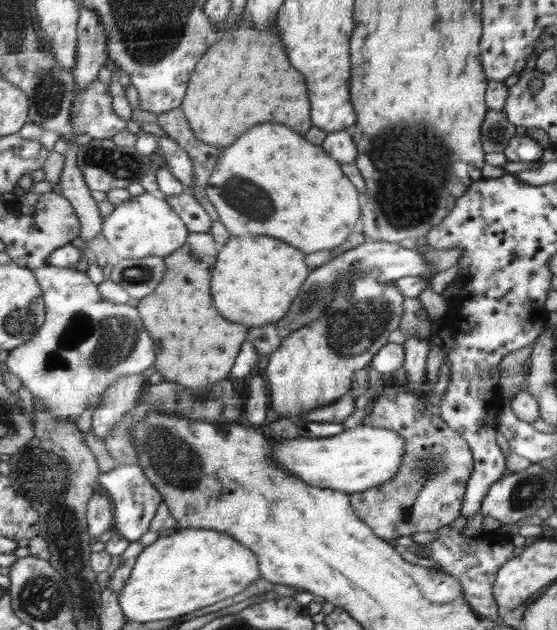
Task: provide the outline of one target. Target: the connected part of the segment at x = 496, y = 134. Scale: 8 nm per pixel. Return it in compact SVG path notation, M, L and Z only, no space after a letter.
M502 111L488 112L481 130L484 152L504 153L506 146L517 136L515 127Z

